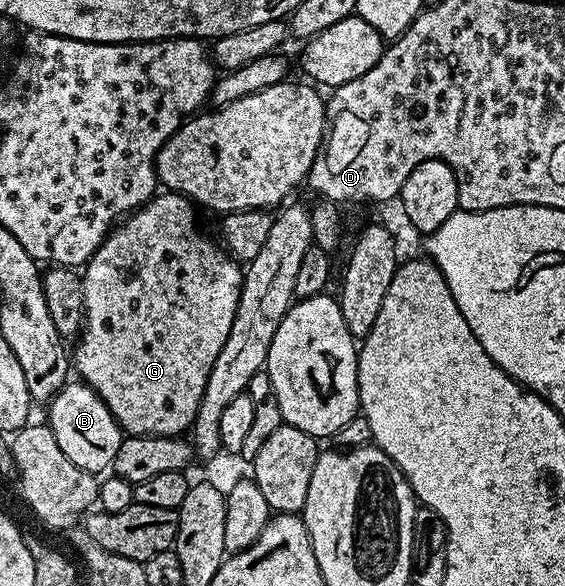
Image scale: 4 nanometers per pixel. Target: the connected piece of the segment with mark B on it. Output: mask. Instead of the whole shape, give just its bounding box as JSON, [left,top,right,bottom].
[46,380,122,475]

